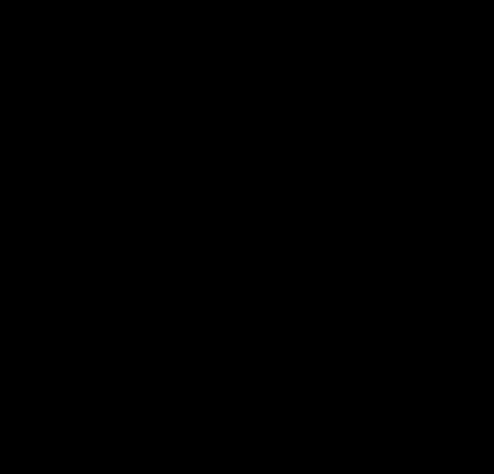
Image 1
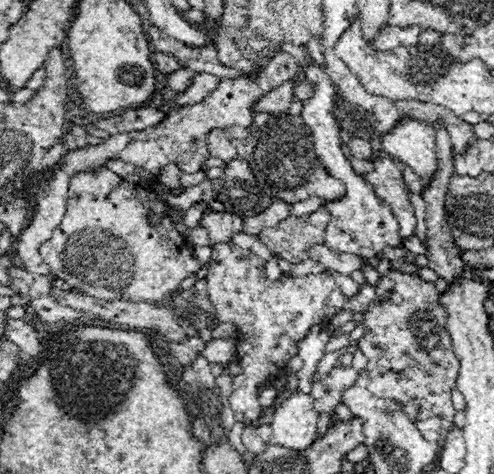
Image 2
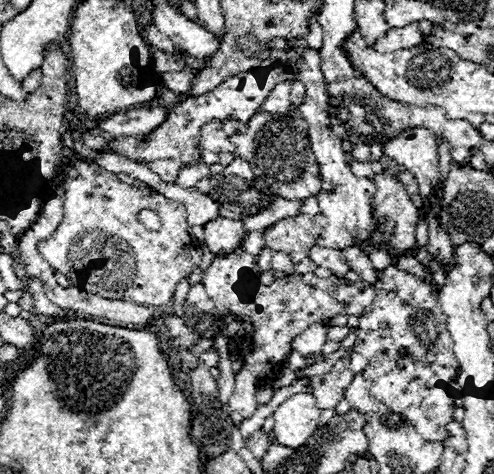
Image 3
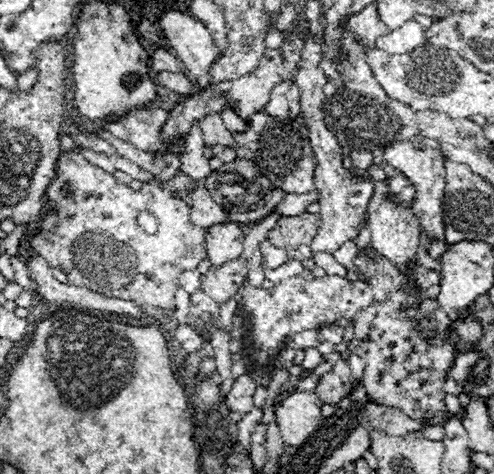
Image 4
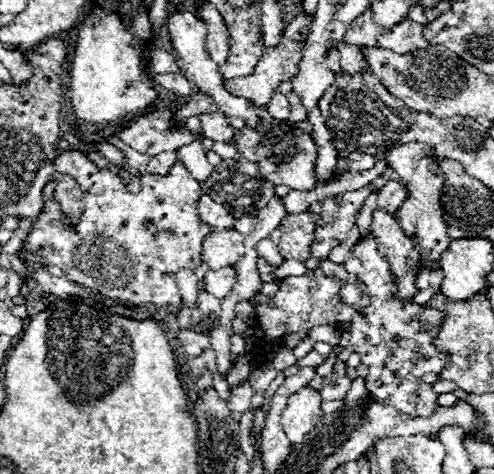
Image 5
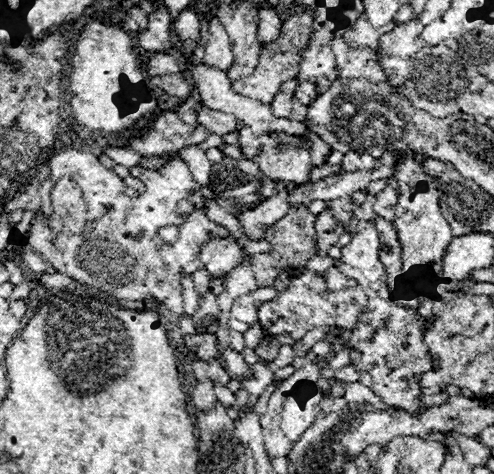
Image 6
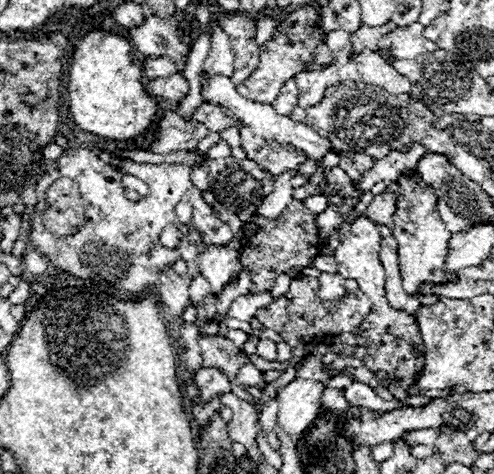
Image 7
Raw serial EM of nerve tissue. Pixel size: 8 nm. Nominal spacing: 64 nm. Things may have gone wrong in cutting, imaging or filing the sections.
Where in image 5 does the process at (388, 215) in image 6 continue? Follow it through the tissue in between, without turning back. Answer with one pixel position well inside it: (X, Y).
(391, 196)

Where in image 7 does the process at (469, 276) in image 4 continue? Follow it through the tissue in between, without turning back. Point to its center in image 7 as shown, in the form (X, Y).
(468, 248)

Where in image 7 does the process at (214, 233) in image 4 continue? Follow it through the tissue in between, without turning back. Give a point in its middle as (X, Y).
(219, 265)

